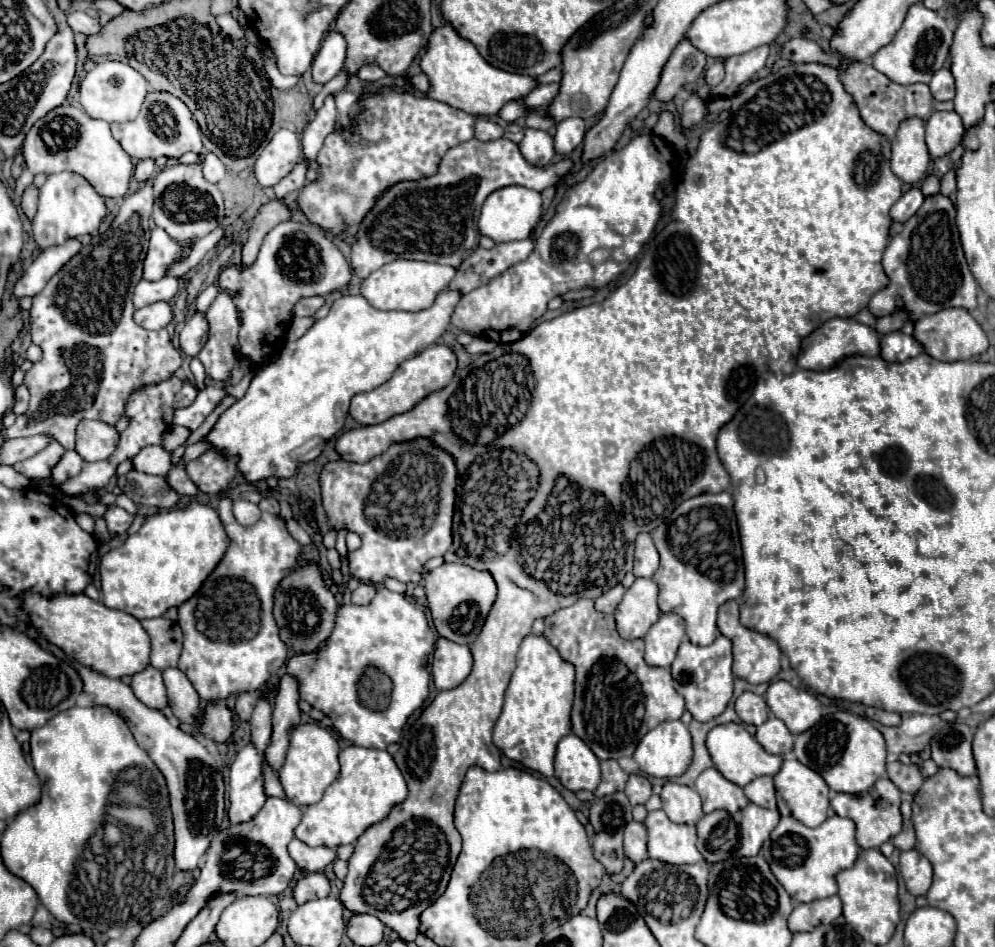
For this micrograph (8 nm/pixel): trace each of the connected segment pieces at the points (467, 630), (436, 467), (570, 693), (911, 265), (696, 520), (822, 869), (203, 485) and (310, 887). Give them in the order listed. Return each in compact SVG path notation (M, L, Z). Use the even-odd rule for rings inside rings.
M461 562L443 564L425 574L425 594L429 602L429 610L433 616L433 624L439 636L455 642L455 644L471 644L475 642L481 626L495 602L497 586L489 572L477 572Z
M417 438L415 442L391 444L387 452L363 464L347 460L329 462L321 472L321 492L327 512L327 526L329 530L337 532L343 528L357 532L363 540L357 552L349 552L351 574L365 584L383 584L385 578L395 578L405 584L419 582L425 562L429 558L443 556L453 542L451 522L455 506L455 486L457 470L453 458L425 438Z
M529 634L517 652L517 668L505 690L503 712L493 728L493 744L525 768L553 777L557 742L571 734L571 706L574 700L575 669L561 660L559 652L543 638Z
M935 194L927 196L923 206L911 216L905 224L901 234L897 234L883 252L883 270L889 278L889 284L881 288L869 300L869 312L875 318L895 314L897 310L909 312L909 320L917 320L925 314L935 314L945 308L977 308L977 292L979 284L973 280L973 274L965 262L959 232L955 226L955 206L947 196ZM899 286L897 294L903 298L903 306L897 308L895 304L895 288Z
M705 492L701 496L689 498L673 510L673 516L659 524L653 530L653 542L661 556L661 566L655 572L653 580L659 586L659 608L661 612L677 612L687 624L687 636L697 646L709 646L717 636L717 608L733 598L739 598L745 590L743 576L743 556L741 556L741 540L737 530L737 520L733 512L733 496L729 492L711 494Z
M833 814L821 826L807 828L793 816L785 816L771 832L771 848L763 850L761 854L793 902L813 902L833 896L837 894L835 874L843 868L851 868L857 860L855 824L849 818Z
M209 450L201 454L197 460L191 460L187 464L189 478L199 486L205 494L219 494L229 486L229 482L235 478L235 458L225 460L217 452Z
M315 872L301 878L293 888L293 900L297 902L297 906L305 904L305 900L315 900L325 896L329 896L329 880L325 878L323 872Z

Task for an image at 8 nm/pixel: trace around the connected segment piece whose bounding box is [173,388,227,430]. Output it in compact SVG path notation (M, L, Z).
M213 388L213 392L201 390L191 406L175 410L173 424L185 426L189 430L197 430L203 424L203 420L213 412L213 408L225 400L225 396L227 396L225 388Z

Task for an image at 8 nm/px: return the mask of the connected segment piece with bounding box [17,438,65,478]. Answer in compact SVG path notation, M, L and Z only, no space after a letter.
M49 440L49 444L37 452L35 456L23 460L17 470L27 478L47 478L51 474L51 468L59 462L59 458L65 454L65 448L57 444L57 440Z

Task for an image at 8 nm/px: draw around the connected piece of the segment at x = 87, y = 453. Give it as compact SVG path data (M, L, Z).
M83 420L77 426L77 444L75 452L85 462L97 462L111 456L119 440L119 434L113 426L97 420Z

